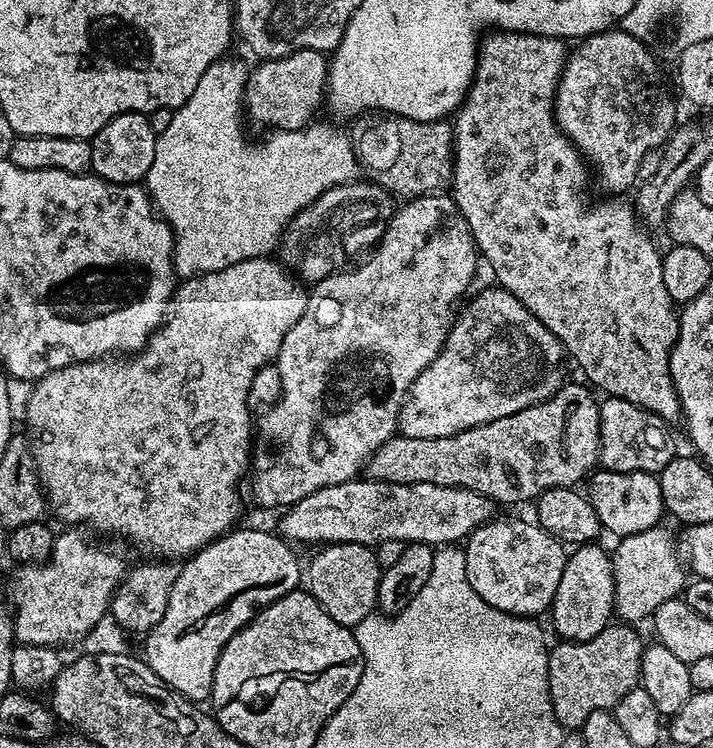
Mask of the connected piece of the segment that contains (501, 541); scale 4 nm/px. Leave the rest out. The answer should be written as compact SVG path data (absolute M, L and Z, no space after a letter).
M493 518L481 528L475 528L466 537L462 544L462 551L466 558L466 578L470 582L474 594L478 594L478 598L482 598L482 602L511 616L536 618L539 617L539 612L547 613L551 609L552 599L558 590L558 582L562 582L566 548L539 524L531 519L528 520Z

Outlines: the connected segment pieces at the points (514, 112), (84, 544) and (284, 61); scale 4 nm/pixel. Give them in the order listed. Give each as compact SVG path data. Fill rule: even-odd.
M492 30L487 33L481 39L478 45L478 55L476 58L476 73L472 78L472 84L468 88L468 91L464 97L463 104L456 109L454 113L454 119L451 121L452 132L453 132L453 172L450 183L450 195L452 201L458 206L458 210L462 214L462 218L466 218L468 223L468 229L470 234L474 238L476 243L476 251L481 257L484 256L488 259L488 264L492 267L492 272L496 275L495 283L501 288L505 288L510 294L514 294L514 298L518 298L518 302L522 302L522 306L526 306L526 310L530 310L530 314L534 314L534 318L538 318L538 322L542 322L542 326L546 326L546 330L550 330L550 334L554 334L558 339L560 339L561 344L564 345L564 351L569 357L572 356L576 359L576 364L578 367L584 371L583 379L587 381L593 389L601 388L604 391L603 395L605 397L617 396L622 398L626 402L632 402L634 406L640 406L642 410L647 412L654 412L656 415L660 416L665 420L665 422L673 422L672 420L679 421L681 419L680 415L680 399L678 394L674 390L672 385L672 375L668 369L668 355L672 353L672 348L676 344L676 339L678 338L678 330L680 329L680 322L678 319L677 309L672 303L670 294L666 294L666 282L662 282L662 252L661 249L656 249L656 244L654 241L648 237L649 229L645 225L641 224L639 216L636 215L635 207L631 203L628 204L624 201L624 198L604 198L608 200L600 200L597 204L587 204L584 201L584 183L587 182L588 176L590 180L590 168L586 163L583 156L580 155L580 151L576 149L575 146L564 136L560 128L556 125L556 87L560 81L560 75L564 69L564 61L566 59L566 44L563 40L555 40L552 36L535 36L534 34L526 34L525 32L502 32L499 30Z
M64 530L54 540L54 555L47 562L20 564L12 576L11 603L14 605L14 636L20 644L34 646L61 646L72 644L92 632L109 615L112 596L126 575L124 560L116 552L107 552L100 544L83 536L80 530Z
M298 50L294 54L286 54L282 58L260 60L257 68L253 67L248 73L248 81L244 87L244 111L247 119L261 124L264 130L278 132L297 132L313 123L315 114L326 100L328 87L328 60L325 53L318 50Z

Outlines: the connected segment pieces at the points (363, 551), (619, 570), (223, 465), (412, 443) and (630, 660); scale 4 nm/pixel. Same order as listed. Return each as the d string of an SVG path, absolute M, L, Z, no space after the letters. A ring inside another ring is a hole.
M325 544L312 561L306 564L306 591L342 626L355 629L362 618L377 611L381 566L376 553L366 544Z
M657 526L651 528L650 530L642 530L642 534L630 534L629 536L621 536L619 537L616 549L611 549L610 559L612 561L612 577L614 578L614 582L616 583L616 606L614 609L615 615L619 617L621 621L624 622L636 622L632 620L644 620L647 621L649 617L651 617L653 612L658 610L658 606L662 606L662 602L666 602L667 600L677 599L683 593L686 587L686 575L684 576L684 568L685 565L682 563L680 565L680 560L676 557L676 552L672 549L672 536L670 533L664 529L664 526Z
M267 255L255 256L249 260L234 262L234 266L226 266L226 270L214 270L213 272L207 272L201 276L187 277L187 279L177 287L174 293L174 299L170 305L170 311L164 323L157 328L156 332L148 340L148 344L141 352L129 355L127 358L97 358L87 360L81 364L71 364L66 368L59 368L50 374L46 374L41 380L33 383L30 402L26 406L22 420L23 423L28 423L28 428L32 431L32 436L30 435L30 447L32 457L36 460L36 473L40 475L40 487L44 489L44 499L47 507L50 509L51 515L53 512L53 514L64 523L64 526L84 526L80 524L89 524L89 526L93 528L93 530L91 529L93 533L105 532L108 536L121 536L122 539L129 540L138 551L145 552L145 554L148 555L145 557L159 558L164 562L176 562L181 558L192 556L194 553L200 551L200 549L205 548L208 544L213 544L215 540L219 540L225 532L233 531L233 529L237 527L238 521L236 521L236 519L240 516L240 479L242 479L243 476L245 479L250 472L250 453L252 451L252 437L254 435L254 413L248 409L250 382L254 382L254 374L258 374L258 370L262 370L266 365L275 361L276 356L282 350L282 338L286 338L290 326L294 326L298 322L298 318L302 318L309 298L309 293L306 291L305 285L301 283L291 271L286 270L285 265L281 263L279 259L268 259L272 258L269 258Z
M565 383L549 400L482 426L471 427L456 436L412 439L398 434L368 460L367 477L394 485L428 484L470 489L490 497L493 503L499 505L529 503L551 488L579 485L579 480L581 483L597 467L600 458L600 404L591 396L593 393L583 383L580 384Z
M613 622L609 624L607 628L602 630L602 634L598 634L586 642L578 642L577 644L573 644L571 642L556 642L556 645L554 643L551 645L548 654L548 689L550 690L550 702L552 703L552 709L554 710L556 720L560 723L561 728L565 730L583 729L586 718L590 718L590 714L615 709L616 704L623 696L630 694L630 690L634 690L638 687L640 683L640 659L642 658L646 644L645 641L640 641L639 634L632 628L635 627L629 626L624 622Z

